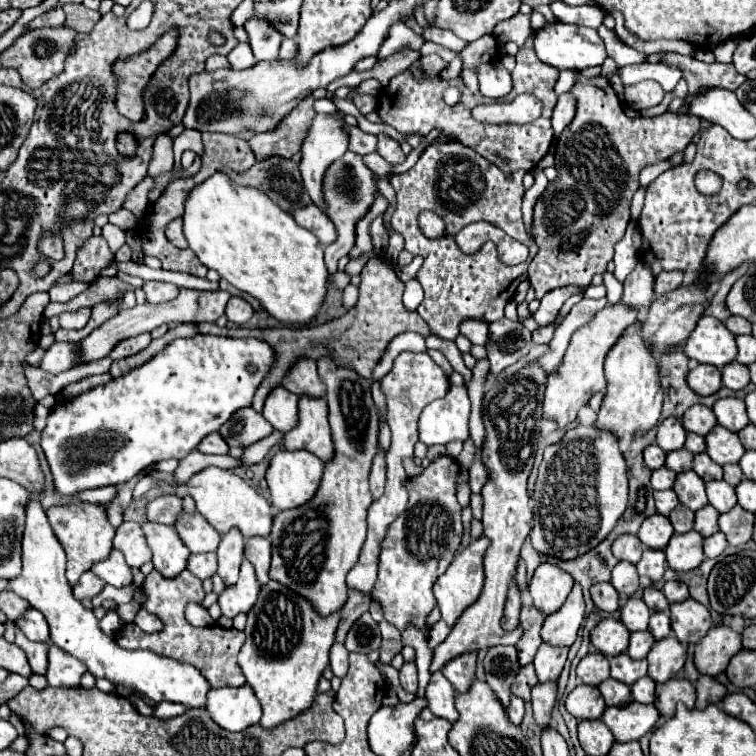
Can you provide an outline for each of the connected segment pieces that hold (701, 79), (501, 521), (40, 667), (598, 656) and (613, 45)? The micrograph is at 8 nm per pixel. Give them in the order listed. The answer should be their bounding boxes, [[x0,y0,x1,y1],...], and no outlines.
[[660,51,746,93],[431,361,548,673],[16,631,48,675],[576,651,610,685],[598,25,646,67]]

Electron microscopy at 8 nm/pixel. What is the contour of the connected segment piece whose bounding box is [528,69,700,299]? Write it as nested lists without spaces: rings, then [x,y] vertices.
[[[572,71],[576,75],[576,83],[570,89],[570,95],[576,99],[576,117],[562,131],[556,141],[556,169],[558,177],[548,183],[546,191],[538,199],[534,207],[534,241],[538,245],[538,253],[530,263],[528,281],[536,289],[536,299],[542,299],[544,293],[564,285],[580,285],[588,287],[596,273],[604,273],[608,261],[614,255],[614,245],[624,237],[626,225],[630,221],[630,201],[638,191],[638,173],[640,169],[654,165],[672,157],[678,151],[684,151],[686,145],[700,129],[700,119],[690,113],[662,113],[656,117],[628,117],[614,89],[600,87],[594,79],[586,79],[580,71]]]

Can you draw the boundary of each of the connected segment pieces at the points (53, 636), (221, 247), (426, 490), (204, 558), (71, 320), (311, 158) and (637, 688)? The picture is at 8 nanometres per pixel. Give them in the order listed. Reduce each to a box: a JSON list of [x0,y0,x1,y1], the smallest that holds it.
[[10,499,210,707],[184,173,328,323],[372,455,462,631],[188,553,216,579],[60,309,92,329],[300,115,348,213],[632,677,656,703]]

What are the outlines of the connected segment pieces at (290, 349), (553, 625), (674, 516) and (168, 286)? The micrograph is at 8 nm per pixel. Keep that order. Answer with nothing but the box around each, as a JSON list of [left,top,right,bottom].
[[198,191,430,411],[542,583,584,645],[670,505,694,533],[144,281,178,303]]

